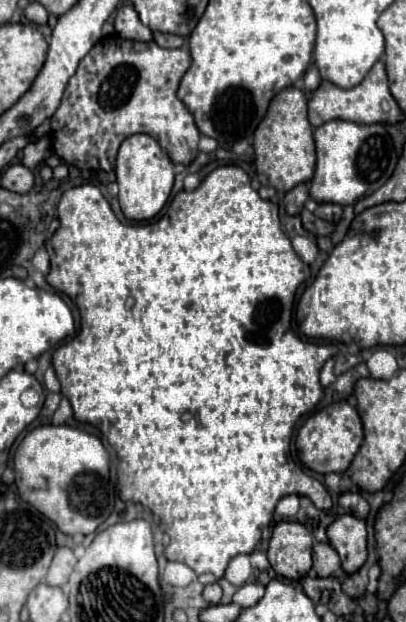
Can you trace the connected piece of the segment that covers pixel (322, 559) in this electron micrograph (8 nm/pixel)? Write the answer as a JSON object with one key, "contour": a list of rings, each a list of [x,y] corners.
{"contour":[[[315,542],[313,544],[313,570],[317,572],[317,576],[327,578],[333,576],[339,570],[341,562],[339,562],[339,554],[335,552],[335,548],[327,542]]]}

